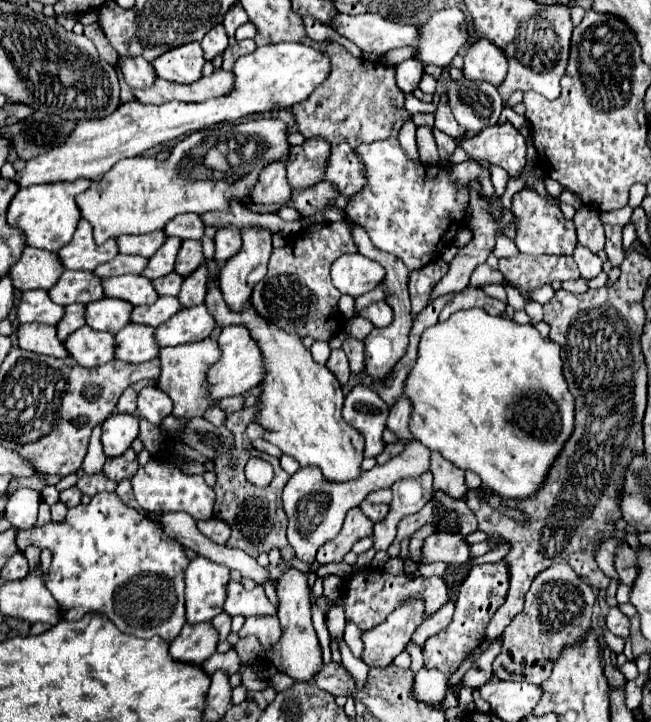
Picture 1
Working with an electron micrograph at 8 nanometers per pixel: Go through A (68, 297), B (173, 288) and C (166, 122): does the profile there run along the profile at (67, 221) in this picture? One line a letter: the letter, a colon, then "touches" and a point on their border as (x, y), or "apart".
A: apart
B: apart
C: touches (57, 182)

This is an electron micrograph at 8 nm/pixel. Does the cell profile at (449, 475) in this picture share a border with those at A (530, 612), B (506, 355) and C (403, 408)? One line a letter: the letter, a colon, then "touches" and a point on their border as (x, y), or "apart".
A: apart
B: touches (448, 460)
C: apart

